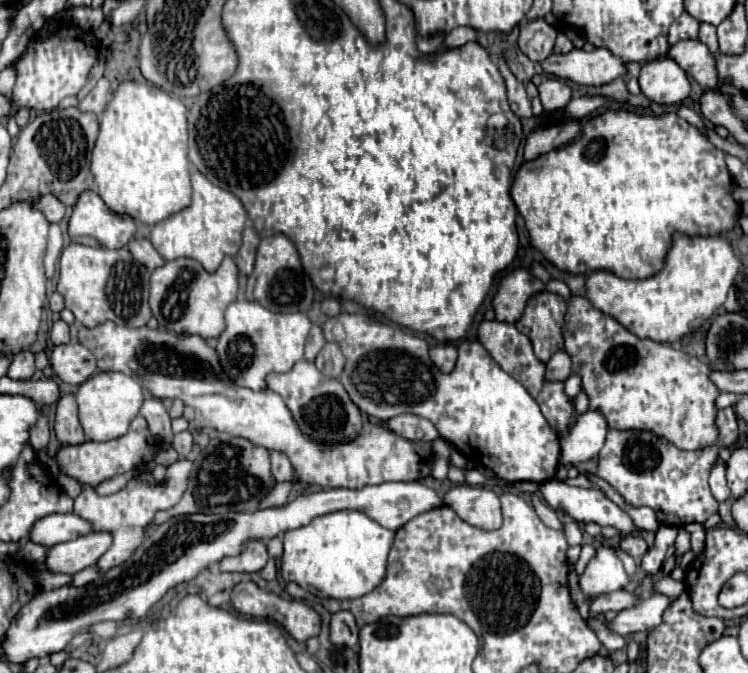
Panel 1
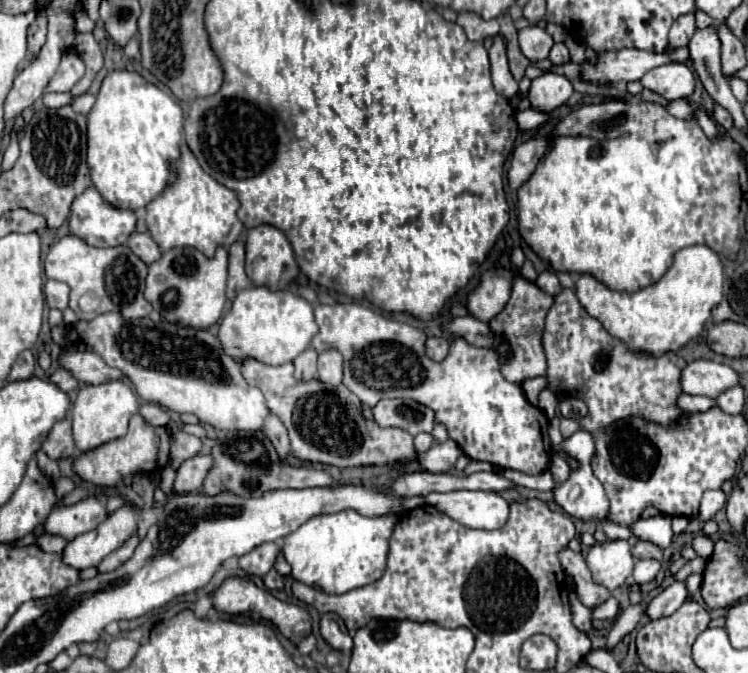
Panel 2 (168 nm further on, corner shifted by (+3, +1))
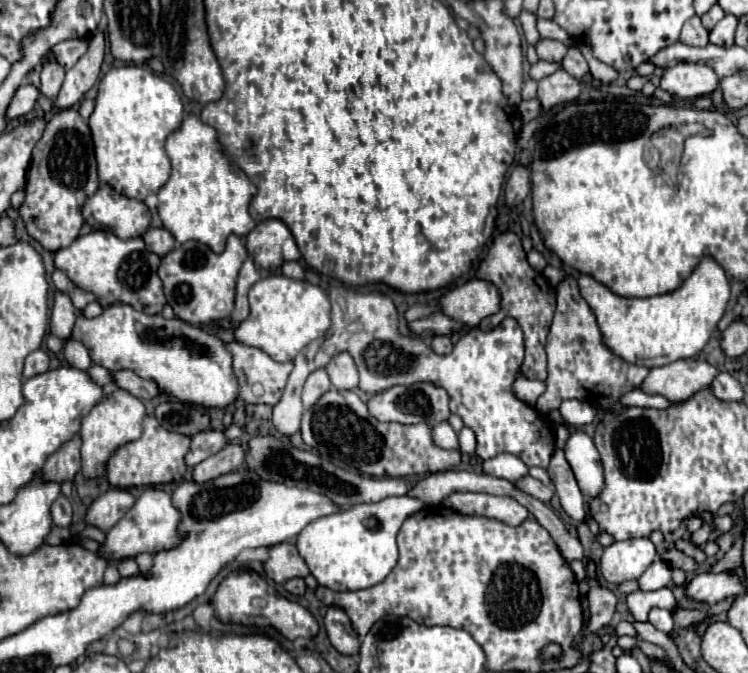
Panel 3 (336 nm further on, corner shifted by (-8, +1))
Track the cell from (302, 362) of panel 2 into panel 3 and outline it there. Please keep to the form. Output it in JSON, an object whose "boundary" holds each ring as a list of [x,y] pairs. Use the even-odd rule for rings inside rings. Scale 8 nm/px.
{"boundary":[[[316,370],[308,376],[306,384],[304,384],[304,392],[302,392],[302,404],[304,404],[304,410],[310,410],[322,394],[326,394],[328,390],[332,388],[330,384],[330,378],[326,374],[326,370]]]}

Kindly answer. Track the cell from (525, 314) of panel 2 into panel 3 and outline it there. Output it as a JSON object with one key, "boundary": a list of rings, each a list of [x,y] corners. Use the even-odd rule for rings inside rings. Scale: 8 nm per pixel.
{"boundary":[[[504,232],[498,234],[488,250],[488,256],[480,262],[478,270],[476,270],[476,278],[492,282],[498,292],[500,292],[500,310],[492,316],[486,316],[484,322],[480,322],[480,330],[488,330],[494,328],[500,320],[504,320],[504,316],[512,316],[518,320],[522,332],[524,332],[524,342],[526,342],[526,358],[524,364],[520,368],[520,372],[526,378],[532,380],[544,380],[546,374],[546,336],[548,336],[548,328],[554,316],[554,308],[556,308],[556,290],[554,286],[548,282],[548,278],[540,272],[536,272],[528,260],[526,260],[526,252],[522,248],[520,238],[514,232]]]}

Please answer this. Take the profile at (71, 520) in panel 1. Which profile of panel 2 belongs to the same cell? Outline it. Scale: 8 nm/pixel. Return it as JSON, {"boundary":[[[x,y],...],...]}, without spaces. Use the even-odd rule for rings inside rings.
{"boundary":[[[85,498],[73,506],[55,508],[45,520],[45,532],[73,540],[79,534],[85,534],[97,528],[107,518],[103,502],[99,498]]]}

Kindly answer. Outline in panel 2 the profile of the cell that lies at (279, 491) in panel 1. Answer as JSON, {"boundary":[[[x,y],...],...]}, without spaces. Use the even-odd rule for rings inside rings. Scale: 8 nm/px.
{"boundary":[[[243,362],[241,364],[243,376],[251,386],[257,386],[263,394],[265,400],[269,402],[269,410],[281,418],[285,428],[289,430],[291,438],[291,454],[299,462],[317,462],[317,464],[331,464],[339,468],[347,466],[385,466],[385,464],[395,464],[395,462],[413,462],[417,460],[417,452],[413,446],[413,436],[405,434],[405,430],[397,428],[381,428],[377,422],[367,420],[361,412],[361,402],[359,398],[349,392],[343,384],[339,388],[325,386],[321,380],[309,380],[309,382],[299,382],[293,376],[293,364],[285,366],[267,366],[261,362]]]}

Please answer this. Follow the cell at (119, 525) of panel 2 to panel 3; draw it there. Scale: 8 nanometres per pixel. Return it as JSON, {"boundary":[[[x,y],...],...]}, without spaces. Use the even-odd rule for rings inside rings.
{"boundary":[[[148,488],[136,500],[132,510],[128,510],[128,514],[106,534],[106,542],[102,544],[100,556],[124,558],[124,556],[138,556],[142,552],[154,556],[162,550],[170,550],[182,542],[182,536],[178,532],[180,520],[182,520],[182,512],[172,504],[172,496],[164,490]]]}

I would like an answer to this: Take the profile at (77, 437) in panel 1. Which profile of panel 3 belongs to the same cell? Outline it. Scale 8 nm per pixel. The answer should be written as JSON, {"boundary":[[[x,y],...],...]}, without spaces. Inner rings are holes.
{"boundary":[[[80,436],[66,442],[58,452],[54,452],[48,458],[42,470],[42,478],[48,482],[62,484],[64,480],[74,480],[78,470],[80,470]]]}

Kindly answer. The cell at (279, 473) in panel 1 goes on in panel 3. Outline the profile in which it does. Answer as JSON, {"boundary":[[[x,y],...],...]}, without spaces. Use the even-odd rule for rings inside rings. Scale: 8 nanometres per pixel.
{"boundary":[[[334,288],[330,292],[330,300],[332,300],[332,326],[330,326],[330,330],[324,338],[318,338],[318,340],[310,342],[294,358],[294,370],[288,378],[288,384],[284,388],[284,394],[282,394],[280,402],[274,406],[272,422],[274,422],[276,430],[280,430],[286,436],[292,436],[294,432],[300,430],[300,418],[302,418],[302,412],[304,412],[300,394],[302,394],[302,386],[304,386],[306,378],[314,370],[324,368],[334,354],[350,352],[356,366],[358,366],[358,372],[360,372],[360,386],[368,386],[368,390],[362,390],[362,392],[372,396],[372,394],[378,394],[380,390],[386,390],[388,386],[398,386],[398,384],[408,384],[408,382],[436,382],[450,396],[450,412],[462,416],[464,424],[476,432],[476,438],[478,438],[476,454],[482,460],[494,458],[498,454],[514,454],[526,466],[540,466],[540,468],[548,466],[552,450],[554,450],[552,426],[548,424],[548,420],[536,408],[524,406],[524,402],[520,402],[510,390],[510,384],[514,382],[514,378],[516,378],[516,374],[522,366],[522,360],[524,360],[522,330],[520,330],[520,326],[514,318],[504,318],[496,328],[492,328],[488,332],[482,332],[480,328],[468,330],[456,342],[456,346],[450,354],[440,356],[436,352],[432,354],[432,348],[426,346],[422,342],[422,338],[398,334],[398,312],[396,312],[396,306],[394,306],[390,296],[386,296],[382,292],[376,292],[376,290],[374,292],[358,292],[358,290],[350,290],[350,288]]]}

